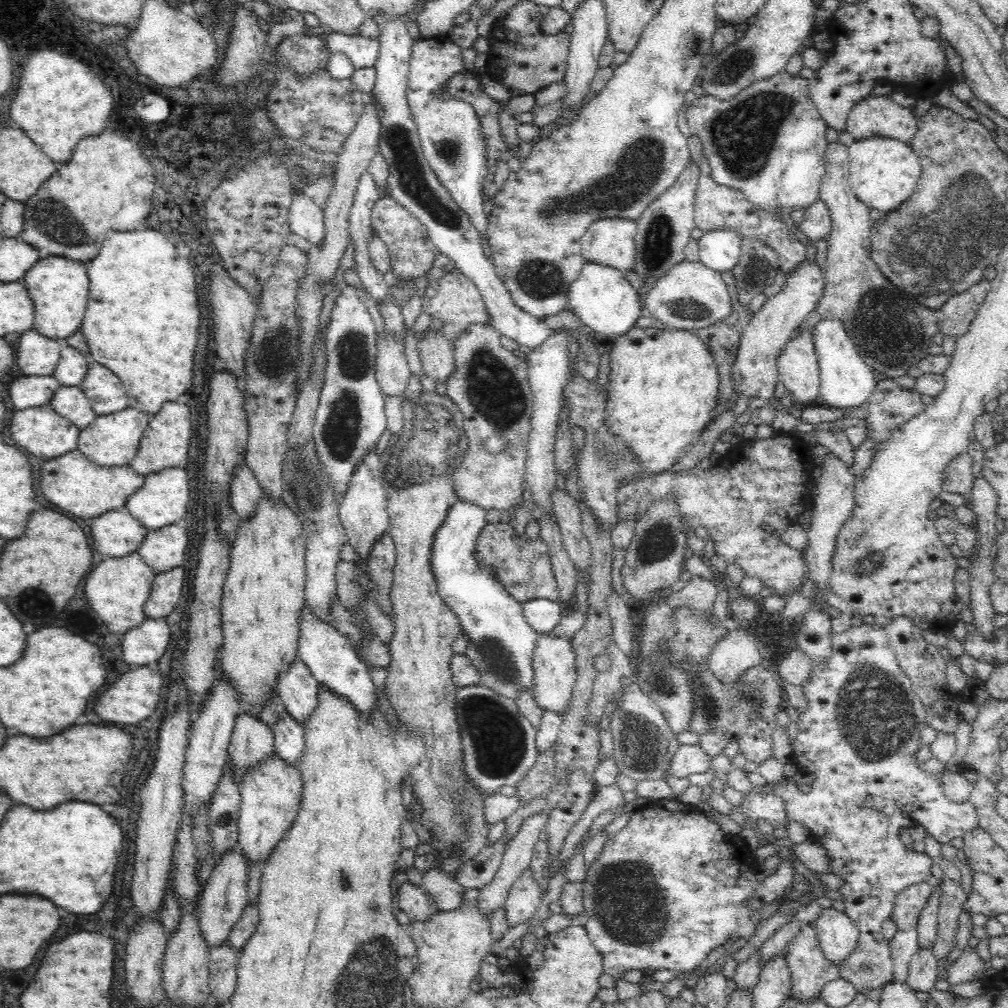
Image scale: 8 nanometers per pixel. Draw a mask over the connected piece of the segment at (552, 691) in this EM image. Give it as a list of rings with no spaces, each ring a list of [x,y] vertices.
[[[544,633],[539,636],[534,652],[534,696],[542,712],[552,711],[562,715],[569,709],[573,687],[577,680],[576,651],[571,643],[572,637]]]

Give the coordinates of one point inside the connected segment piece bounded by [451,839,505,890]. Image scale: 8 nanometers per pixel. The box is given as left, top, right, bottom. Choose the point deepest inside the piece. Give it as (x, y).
(479, 872)

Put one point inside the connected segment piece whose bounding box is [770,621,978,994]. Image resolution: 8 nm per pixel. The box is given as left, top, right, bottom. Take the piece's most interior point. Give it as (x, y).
(858, 748)

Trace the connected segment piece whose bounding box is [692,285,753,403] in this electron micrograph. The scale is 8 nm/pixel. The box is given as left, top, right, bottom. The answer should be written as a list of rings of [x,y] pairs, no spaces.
[[[730,285],[727,289],[731,296],[731,315],[714,326],[711,325],[703,330],[692,330],[692,334],[703,341],[714,356],[718,371],[717,403],[726,403],[732,396],[732,367],[736,362],[742,332],[753,318],[749,308],[740,305],[737,288]]]

